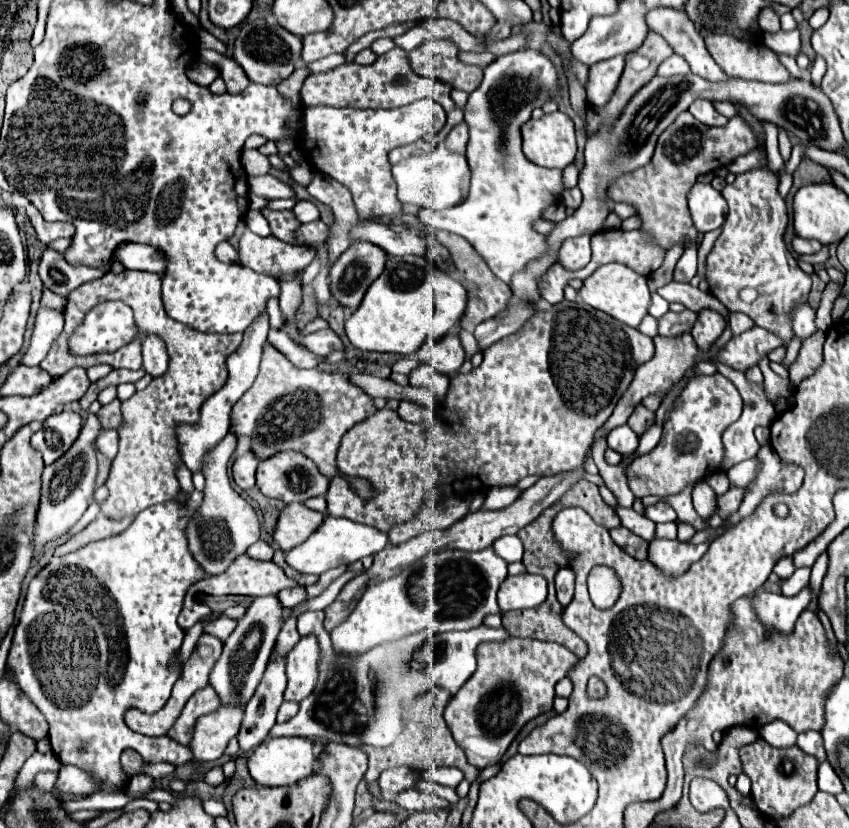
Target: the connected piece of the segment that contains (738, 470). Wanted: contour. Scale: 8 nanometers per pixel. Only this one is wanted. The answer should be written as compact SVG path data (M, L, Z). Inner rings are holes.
M750 458L750 460L744 460L744 462L740 462L740 464L736 464L736 466L732 466L728 472L726 472L726 476L728 476L728 480L730 480L730 486L746 486L748 484L748 480L752 480L754 478L754 472L756 470L756 462L754 462L754 458Z

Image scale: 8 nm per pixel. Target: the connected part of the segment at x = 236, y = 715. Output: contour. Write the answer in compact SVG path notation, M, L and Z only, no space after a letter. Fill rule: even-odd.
M220 708L196 720L192 740L188 748L192 750L194 760L218 760L228 742L238 734L242 724L244 708Z

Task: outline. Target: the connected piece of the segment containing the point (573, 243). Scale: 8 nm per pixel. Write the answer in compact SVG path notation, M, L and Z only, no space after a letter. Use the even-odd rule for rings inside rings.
M590 236L570 238L560 248L560 264L568 270L580 270L590 262Z

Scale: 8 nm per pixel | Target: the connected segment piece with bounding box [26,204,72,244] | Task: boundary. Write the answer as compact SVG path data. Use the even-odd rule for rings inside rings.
M28 204L26 214L28 214L28 218L30 218L30 222L38 234L38 240L42 244L50 244L56 238L72 238L72 224L68 224L68 222L46 222L42 218L42 214L32 204Z

